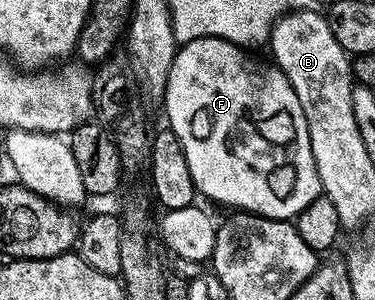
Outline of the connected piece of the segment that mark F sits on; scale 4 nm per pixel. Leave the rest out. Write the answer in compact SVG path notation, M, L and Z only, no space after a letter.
M218 37L194 39L181 44L176 51L176 58L170 67L170 75L166 83L162 110L168 116L167 128L178 135L178 143L182 143L182 151L186 151L186 163L190 163L190 179L196 184L197 194L201 198L209 197L220 205L229 205L229 210L257 213L260 217L269 217L275 221L295 219L314 198L321 196L320 180L314 167L314 155L310 151L310 131L306 127L306 115L302 115L302 103L298 103L298 95L294 95L294 87L290 87L290 79L286 79L283 71L274 63L263 65L255 61L241 46Z

